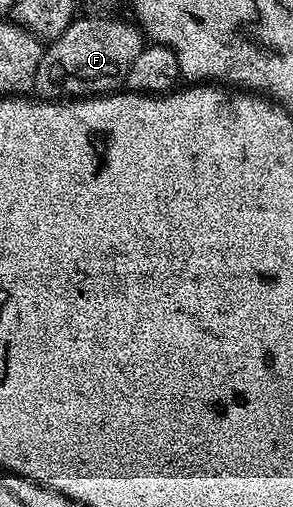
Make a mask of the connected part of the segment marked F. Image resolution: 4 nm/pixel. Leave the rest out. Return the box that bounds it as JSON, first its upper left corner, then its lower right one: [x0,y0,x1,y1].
[34,18,144,100]

